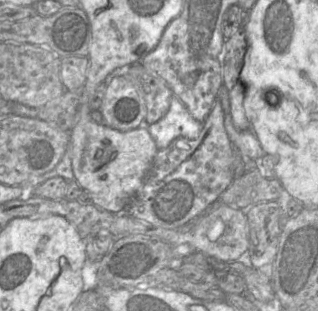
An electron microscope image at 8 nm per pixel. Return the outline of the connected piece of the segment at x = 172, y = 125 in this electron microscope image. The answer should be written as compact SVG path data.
M174 94L168 112L159 121L148 124L144 120L140 128L146 129L158 150L165 149L178 137L196 139L201 133L203 123L197 121Z

